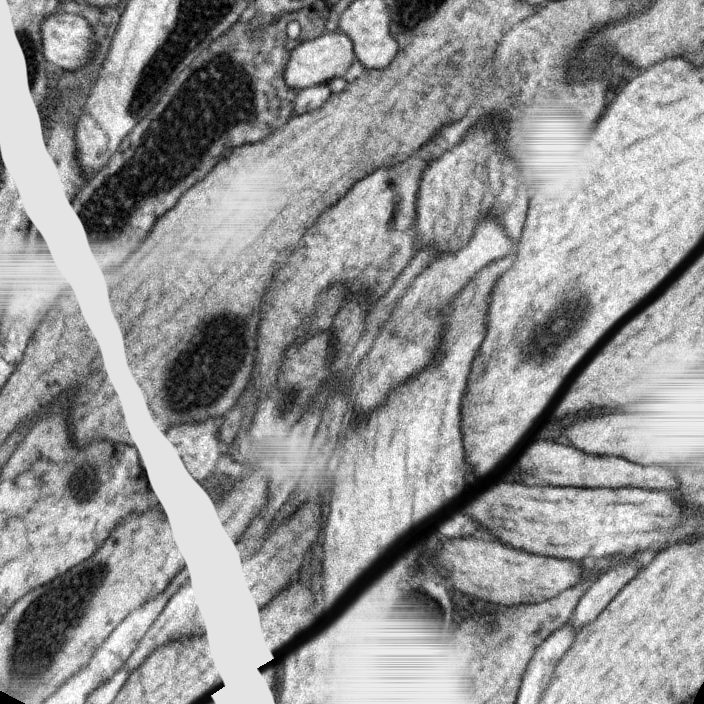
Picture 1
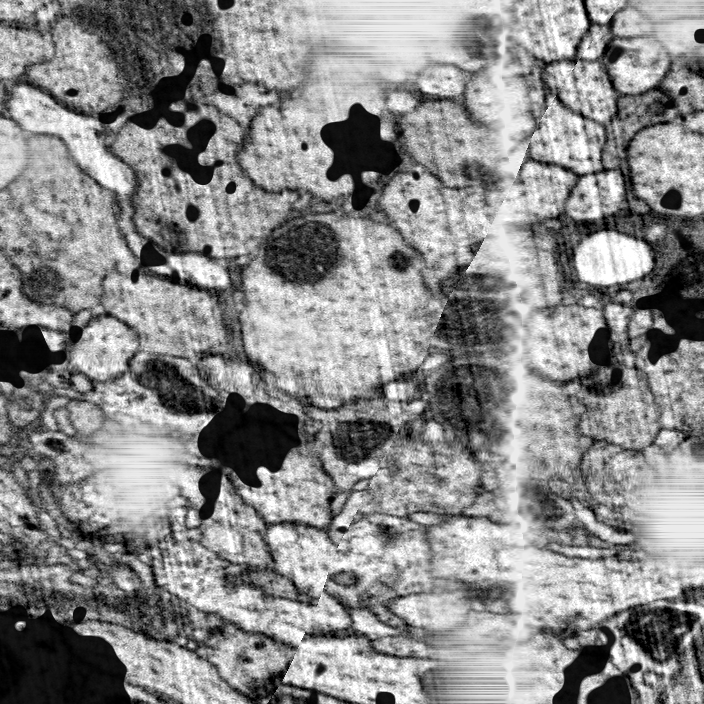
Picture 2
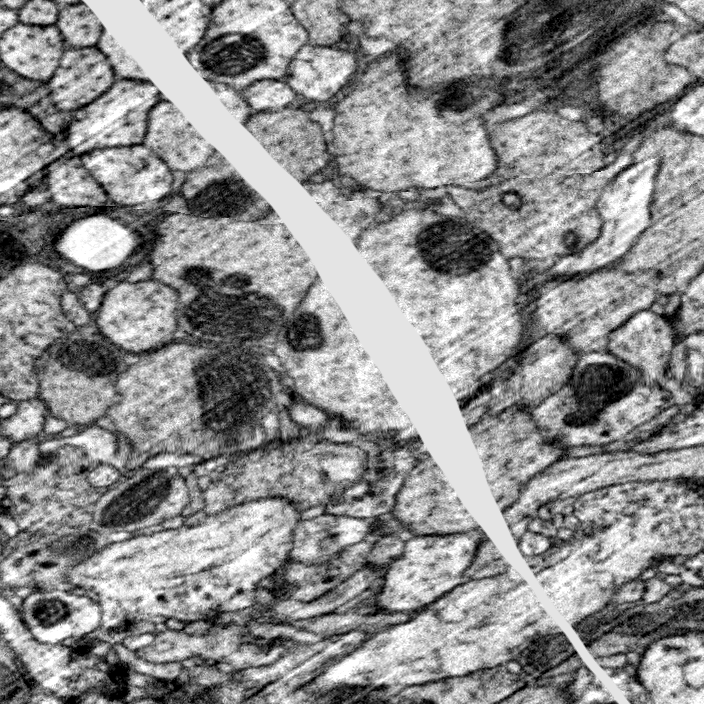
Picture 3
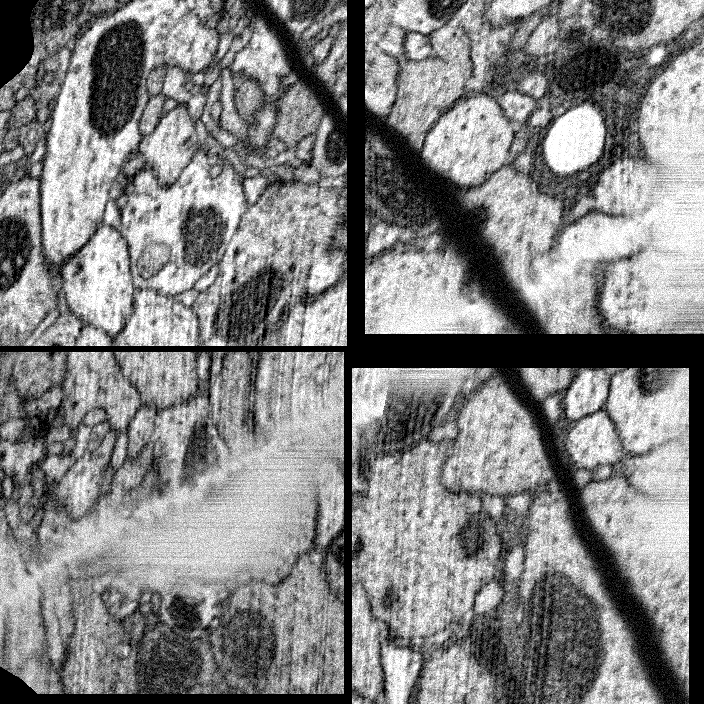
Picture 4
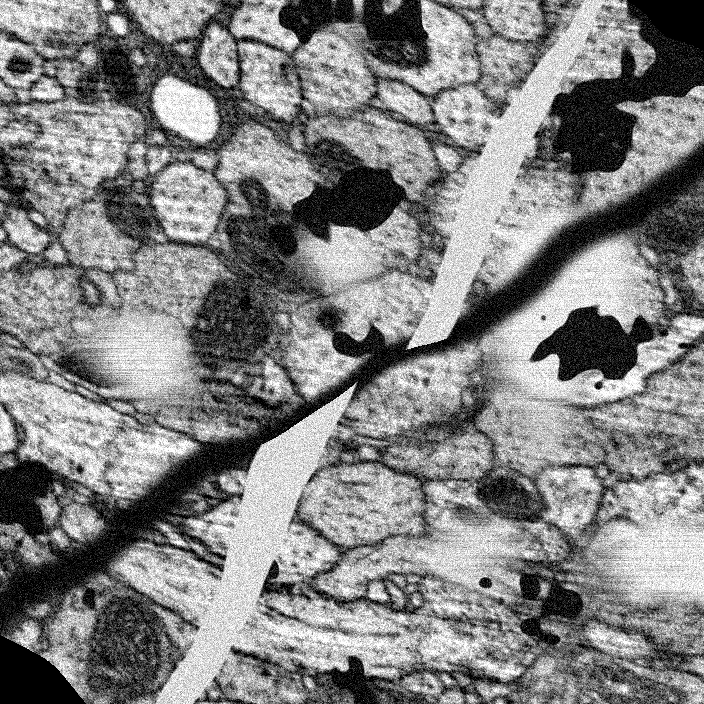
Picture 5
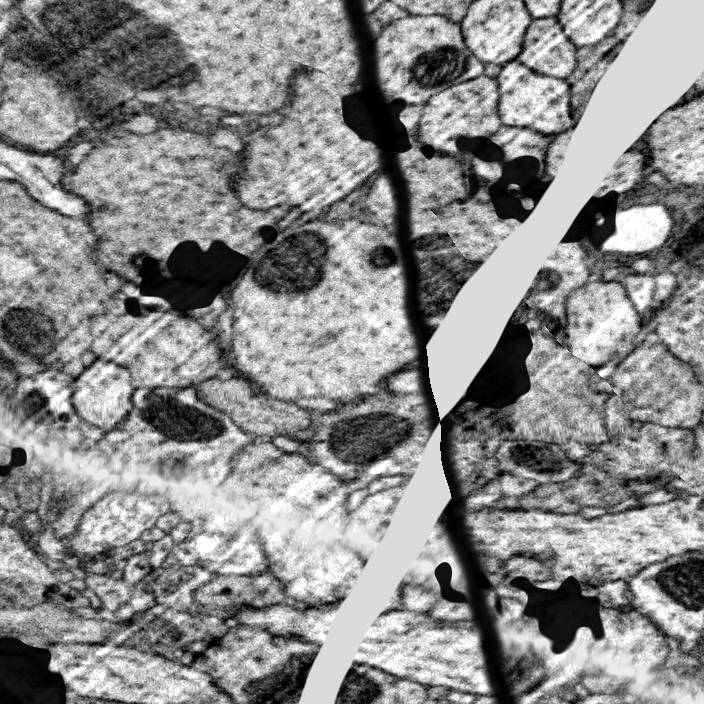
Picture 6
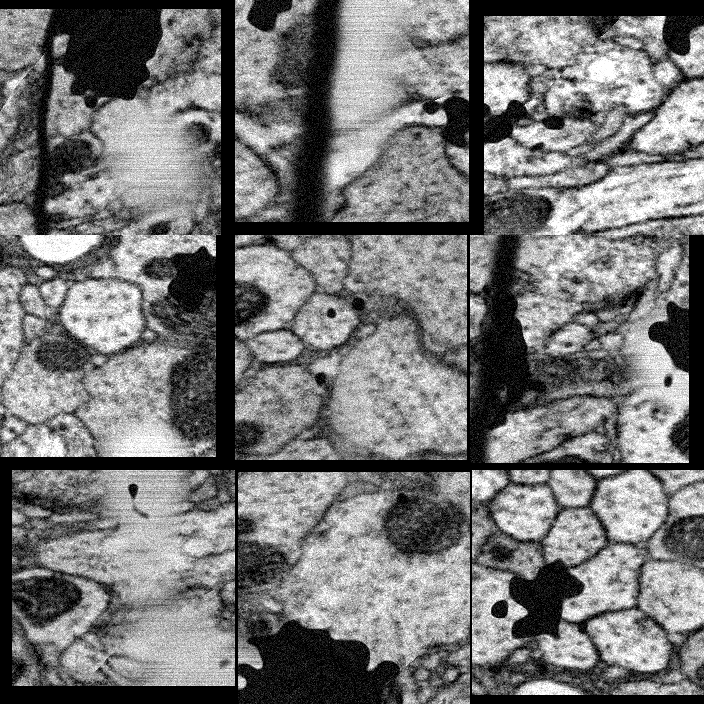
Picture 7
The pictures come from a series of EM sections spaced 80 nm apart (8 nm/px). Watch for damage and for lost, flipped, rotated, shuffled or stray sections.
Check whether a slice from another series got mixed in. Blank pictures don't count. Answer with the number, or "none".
1

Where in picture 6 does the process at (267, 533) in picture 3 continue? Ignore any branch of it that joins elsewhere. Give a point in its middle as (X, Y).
(612, 547)

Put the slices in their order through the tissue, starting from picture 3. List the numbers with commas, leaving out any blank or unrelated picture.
3, 5, 7, 2, 6, 4

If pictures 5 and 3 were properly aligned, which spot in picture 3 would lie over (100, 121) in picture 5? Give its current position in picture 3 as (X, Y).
(11, 298)

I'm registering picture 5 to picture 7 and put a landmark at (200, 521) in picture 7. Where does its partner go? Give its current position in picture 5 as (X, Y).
(126, 427)

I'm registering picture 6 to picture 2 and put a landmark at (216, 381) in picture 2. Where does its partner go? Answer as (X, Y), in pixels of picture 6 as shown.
(209, 402)

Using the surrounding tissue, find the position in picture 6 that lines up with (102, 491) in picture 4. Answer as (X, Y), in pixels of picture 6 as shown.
(124, 498)

